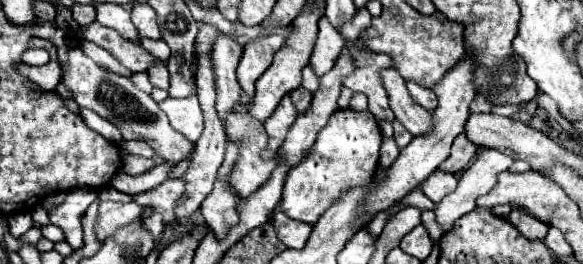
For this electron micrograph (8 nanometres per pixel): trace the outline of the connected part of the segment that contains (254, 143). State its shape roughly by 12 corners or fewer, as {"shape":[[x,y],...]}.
{"shape":[[245,105],[225,119],[231,141],[241,141],[229,183],[245,199],[277,167],[263,159],[265,129]]}

